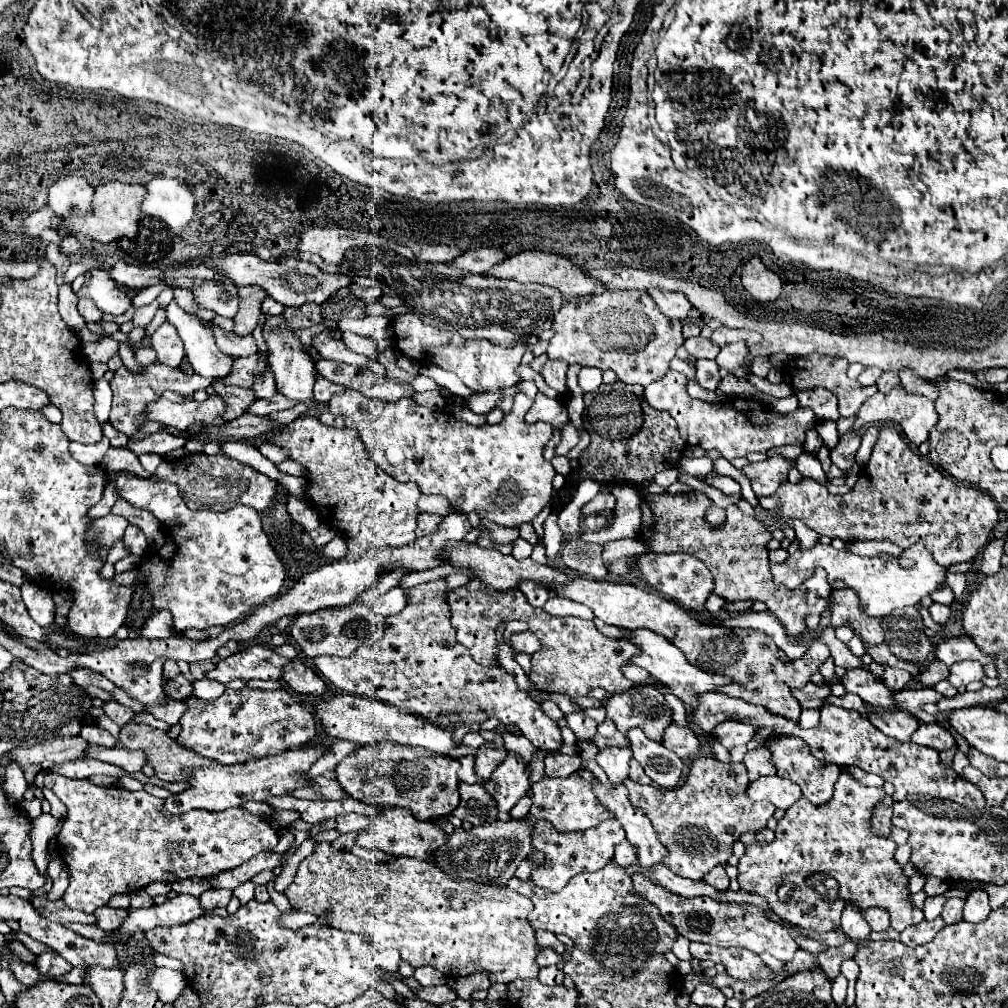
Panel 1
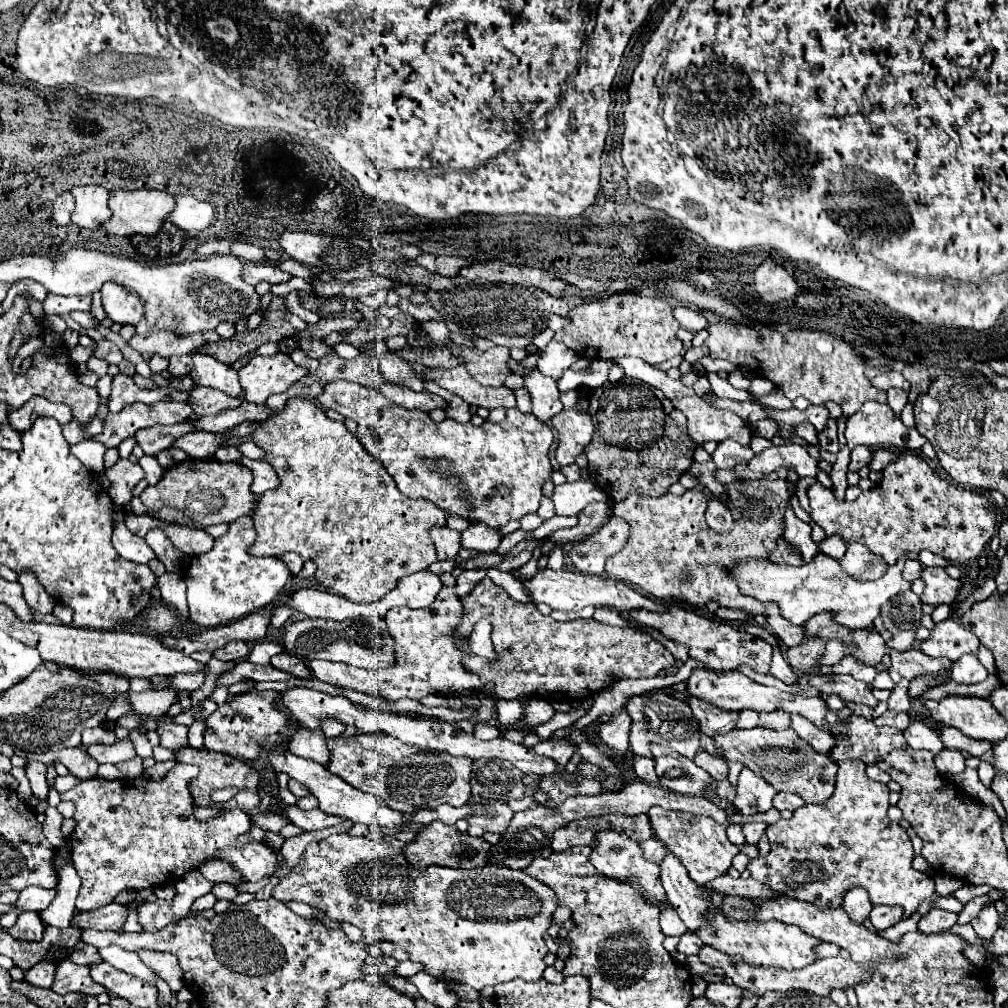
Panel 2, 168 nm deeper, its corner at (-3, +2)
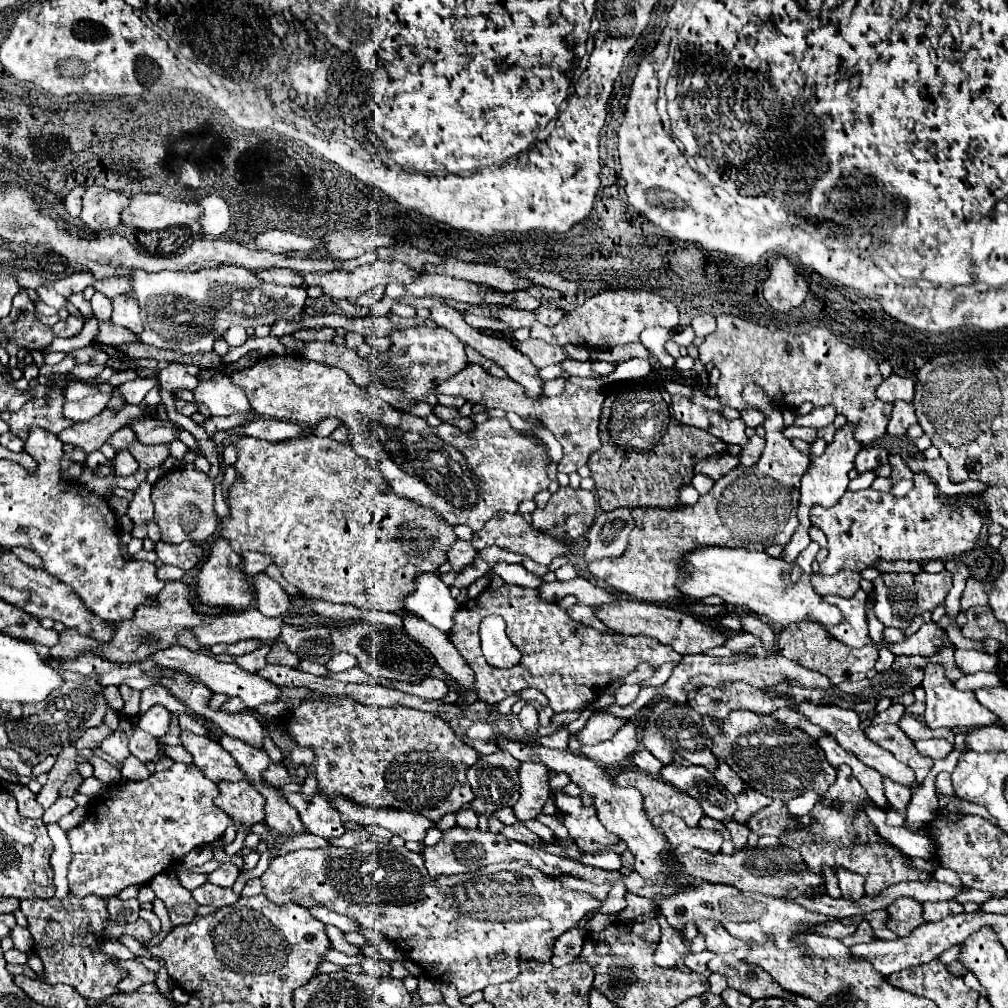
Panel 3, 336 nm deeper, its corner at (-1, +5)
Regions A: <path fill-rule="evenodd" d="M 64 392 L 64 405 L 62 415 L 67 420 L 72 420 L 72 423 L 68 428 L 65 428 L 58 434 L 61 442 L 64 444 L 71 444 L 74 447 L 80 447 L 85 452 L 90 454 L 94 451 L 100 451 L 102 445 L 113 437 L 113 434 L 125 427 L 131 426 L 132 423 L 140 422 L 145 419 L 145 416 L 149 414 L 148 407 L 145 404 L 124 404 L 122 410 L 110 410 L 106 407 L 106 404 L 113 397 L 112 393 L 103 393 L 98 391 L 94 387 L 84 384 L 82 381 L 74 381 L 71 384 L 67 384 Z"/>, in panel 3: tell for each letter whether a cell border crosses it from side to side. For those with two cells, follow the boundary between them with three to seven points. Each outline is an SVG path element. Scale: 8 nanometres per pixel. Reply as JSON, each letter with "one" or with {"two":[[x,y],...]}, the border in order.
{"A":{"two":[[106,408],[104,407],[88,419],[73,423]]}}

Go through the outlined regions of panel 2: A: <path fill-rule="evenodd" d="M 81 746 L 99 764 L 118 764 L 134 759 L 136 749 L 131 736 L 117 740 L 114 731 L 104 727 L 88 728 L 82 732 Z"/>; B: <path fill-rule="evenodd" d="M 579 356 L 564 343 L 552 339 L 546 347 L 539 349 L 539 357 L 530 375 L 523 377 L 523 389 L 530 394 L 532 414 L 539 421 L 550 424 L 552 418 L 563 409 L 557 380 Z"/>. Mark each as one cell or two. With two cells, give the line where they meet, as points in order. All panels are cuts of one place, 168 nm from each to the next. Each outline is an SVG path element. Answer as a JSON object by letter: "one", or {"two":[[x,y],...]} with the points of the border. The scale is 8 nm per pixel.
{"A":{"two":[[116,741],[111,744],[90,744],[85,748]]},"B":{"two":[[534,368],[545,374],[556,380]]}}

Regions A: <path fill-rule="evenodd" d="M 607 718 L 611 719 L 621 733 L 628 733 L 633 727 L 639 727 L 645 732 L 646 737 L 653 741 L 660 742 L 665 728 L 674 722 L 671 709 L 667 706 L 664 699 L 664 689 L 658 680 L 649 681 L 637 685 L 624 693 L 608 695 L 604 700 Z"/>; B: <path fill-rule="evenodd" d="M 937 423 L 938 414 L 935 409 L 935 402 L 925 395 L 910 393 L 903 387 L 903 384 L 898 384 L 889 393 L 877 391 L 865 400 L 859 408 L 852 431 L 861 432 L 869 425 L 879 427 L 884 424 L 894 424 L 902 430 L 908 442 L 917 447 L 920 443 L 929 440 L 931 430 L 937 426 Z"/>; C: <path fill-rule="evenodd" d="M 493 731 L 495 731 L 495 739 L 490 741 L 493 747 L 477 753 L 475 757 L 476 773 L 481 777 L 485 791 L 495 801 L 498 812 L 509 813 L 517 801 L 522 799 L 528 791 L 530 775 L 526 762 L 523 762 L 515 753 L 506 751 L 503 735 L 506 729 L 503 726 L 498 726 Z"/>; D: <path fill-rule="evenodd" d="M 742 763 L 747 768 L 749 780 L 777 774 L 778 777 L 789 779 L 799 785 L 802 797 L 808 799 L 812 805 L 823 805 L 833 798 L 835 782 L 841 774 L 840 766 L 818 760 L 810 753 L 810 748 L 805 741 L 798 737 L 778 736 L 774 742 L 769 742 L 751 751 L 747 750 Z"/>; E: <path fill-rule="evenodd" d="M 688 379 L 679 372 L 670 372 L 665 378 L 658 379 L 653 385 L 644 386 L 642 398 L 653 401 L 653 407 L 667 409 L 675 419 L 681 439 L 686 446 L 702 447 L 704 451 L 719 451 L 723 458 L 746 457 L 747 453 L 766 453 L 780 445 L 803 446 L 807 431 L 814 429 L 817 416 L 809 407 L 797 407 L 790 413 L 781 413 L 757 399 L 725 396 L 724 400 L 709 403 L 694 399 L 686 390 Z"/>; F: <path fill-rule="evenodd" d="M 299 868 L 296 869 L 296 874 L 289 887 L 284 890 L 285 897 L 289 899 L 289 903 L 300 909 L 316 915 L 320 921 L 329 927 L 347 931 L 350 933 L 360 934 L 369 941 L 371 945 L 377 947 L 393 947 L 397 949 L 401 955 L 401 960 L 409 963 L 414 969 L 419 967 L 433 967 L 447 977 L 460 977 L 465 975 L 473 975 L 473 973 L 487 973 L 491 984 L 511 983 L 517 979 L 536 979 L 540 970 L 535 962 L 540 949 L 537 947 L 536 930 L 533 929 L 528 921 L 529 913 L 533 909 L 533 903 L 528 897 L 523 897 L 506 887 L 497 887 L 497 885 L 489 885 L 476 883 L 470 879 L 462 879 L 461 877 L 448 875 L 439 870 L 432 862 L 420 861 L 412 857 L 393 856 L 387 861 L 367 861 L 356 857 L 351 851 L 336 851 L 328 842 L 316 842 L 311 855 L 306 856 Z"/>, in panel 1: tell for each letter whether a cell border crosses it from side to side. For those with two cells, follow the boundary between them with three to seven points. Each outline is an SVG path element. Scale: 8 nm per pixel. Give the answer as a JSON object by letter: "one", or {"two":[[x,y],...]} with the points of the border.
{"A":"one","B":"one","C":{"two":[[508,752],[492,773],[482,782]]},"D":{"two":[[767,744],[772,759],[776,773]]},"E":"one","F":"one"}

